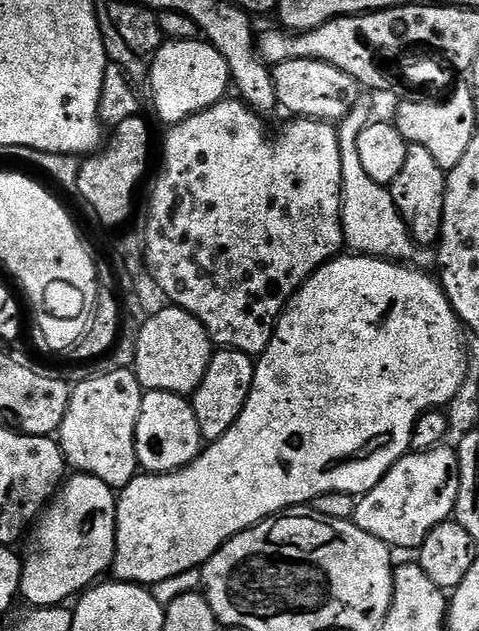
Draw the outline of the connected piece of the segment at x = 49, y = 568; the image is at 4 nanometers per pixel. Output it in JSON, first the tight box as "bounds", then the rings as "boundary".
{"bounds":[21,473,118,608],"boundary":[[[71,473],[37,519],[36,529],[33,531],[34,538],[25,539],[27,542],[26,554],[24,553],[22,558],[21,597],[26,597],[31,602],[29,605],[34,608],[60,606],[95,585],[105,575],[102,573],[105,570],[107,573],[114,564],[117,511],[118,500],[115,491],[108,484],[104,484],[104,480],[91,474]]]}

